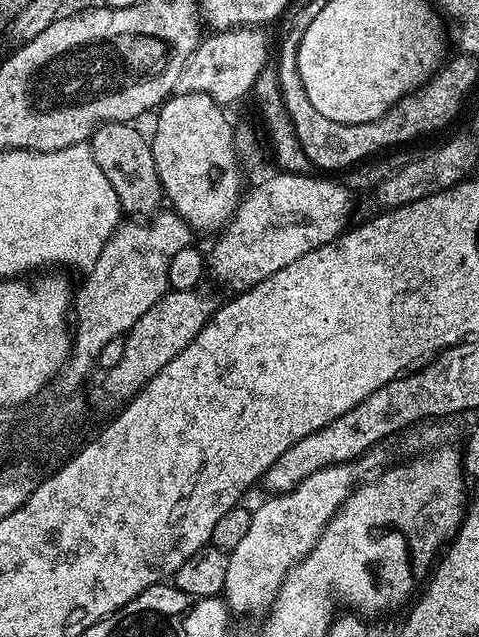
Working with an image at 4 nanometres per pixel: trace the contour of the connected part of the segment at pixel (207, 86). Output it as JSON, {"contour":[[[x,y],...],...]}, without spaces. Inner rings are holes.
{"contour":[[[260,27],[209,32],[190,55],[186,67],[182,67],[179,92],[210,95],[210,99],[225,107],[231,107],[235,101],[240,101],[243,97],[247,98],[258,75],[269,64],[268,37],[264,32]]]}

